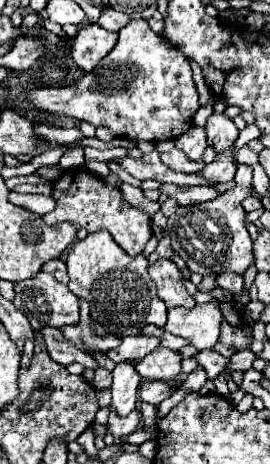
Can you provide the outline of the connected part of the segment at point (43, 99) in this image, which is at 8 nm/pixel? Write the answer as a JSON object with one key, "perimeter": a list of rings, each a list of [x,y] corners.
{"perimeter":[[[131,19],[119,31],[117,45],[101,59],[97,73],[85,73],[75,85],[67,87],[35,87],[23,91],[23,99],[35,109],[69,115],[95,127],[107,127],[115,137],[125,137],[133,143],[177,139],[191,129],[193,115],[199,109],[197,87],[187,57],[153,33],[145,19]]]}

